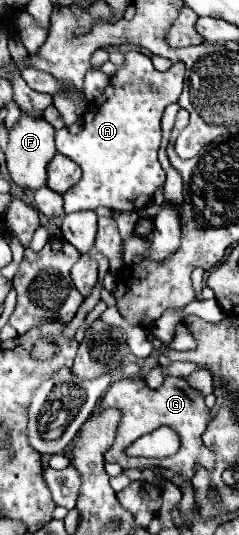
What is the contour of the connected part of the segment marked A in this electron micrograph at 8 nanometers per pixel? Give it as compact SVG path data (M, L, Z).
M128 51L126 65L110 79L104 95L90 103L82 119L82 131L74 134L66 127L55 131L57 152L78 163L82 169L82 179L64 193L66 213L98 207L122 213L136 211L136 203L140 201L138 197L142 197L142 207L146 207L154 191L166 181L164 169L158 161L162 139L160 117L166 105L178 101L182 81L184 67L180 67L180 63L172 65L166 73L160 73L154 69L150 57L138 51Z

